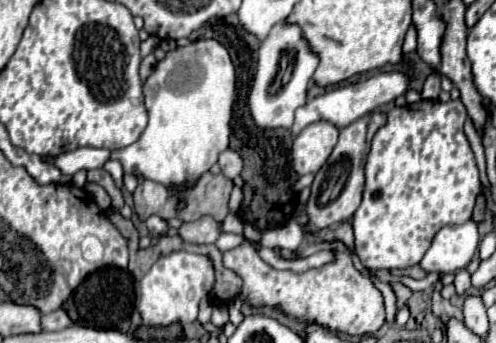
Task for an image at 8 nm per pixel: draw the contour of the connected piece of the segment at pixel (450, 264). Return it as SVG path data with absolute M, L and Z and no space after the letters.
M468 220L464 224L444 226L432 240L432 246L424 254L420 266L426 272L446 274L462 270L470 264L478 248L478 224Z

